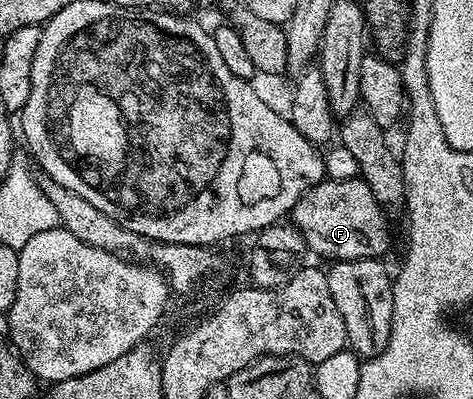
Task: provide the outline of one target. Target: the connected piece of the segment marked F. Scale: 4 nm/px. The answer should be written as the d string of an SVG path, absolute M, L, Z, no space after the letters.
M325 178L320 184L308 188L289 213L293 227L303 235L308 249L324 256L327 262L386 257L387 247L391 244L391 228L387 225L386 215L385 208L374 200L362 178L345 181Z

